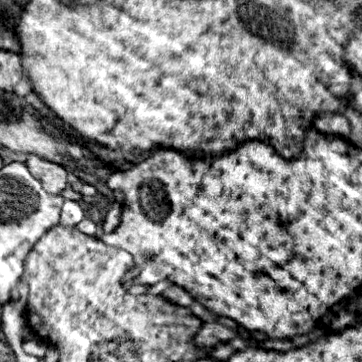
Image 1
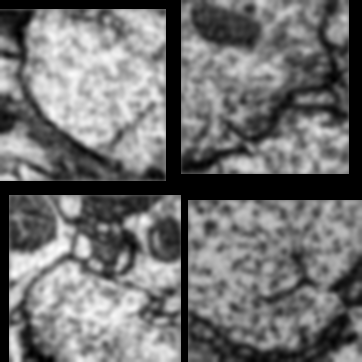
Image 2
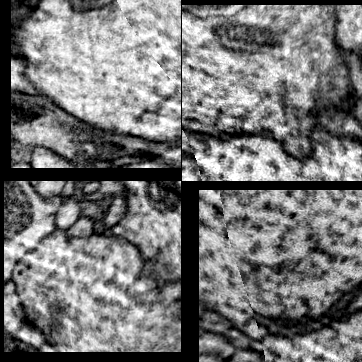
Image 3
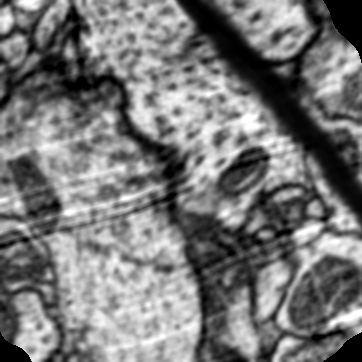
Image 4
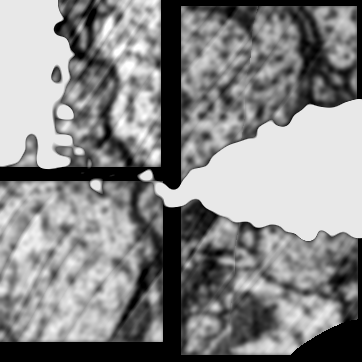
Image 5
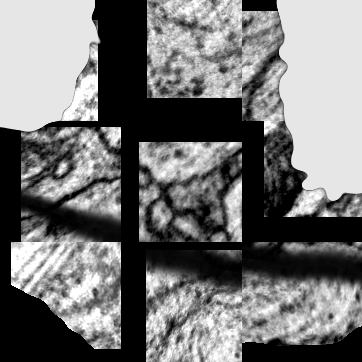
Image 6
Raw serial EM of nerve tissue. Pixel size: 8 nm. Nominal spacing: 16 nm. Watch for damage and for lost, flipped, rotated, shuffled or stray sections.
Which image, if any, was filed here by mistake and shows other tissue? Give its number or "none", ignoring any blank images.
6

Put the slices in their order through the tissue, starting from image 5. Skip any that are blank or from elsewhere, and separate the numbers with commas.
5, 1, 2, 4, 3

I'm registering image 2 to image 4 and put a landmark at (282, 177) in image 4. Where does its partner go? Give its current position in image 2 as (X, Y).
(141, 266)

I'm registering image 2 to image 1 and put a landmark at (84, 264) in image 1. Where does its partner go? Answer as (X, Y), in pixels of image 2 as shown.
(93, 298)

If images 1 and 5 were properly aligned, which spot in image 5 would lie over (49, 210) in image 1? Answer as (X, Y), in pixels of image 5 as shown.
(242, 279)

